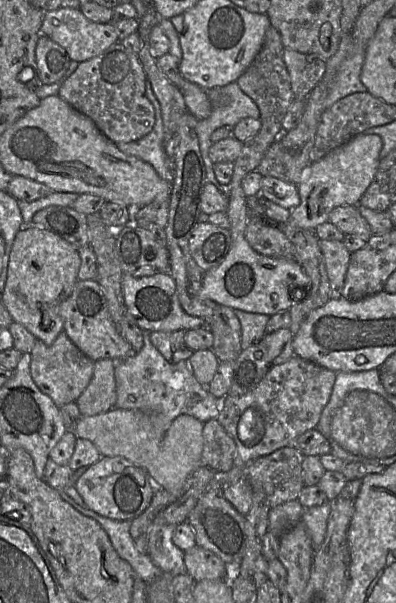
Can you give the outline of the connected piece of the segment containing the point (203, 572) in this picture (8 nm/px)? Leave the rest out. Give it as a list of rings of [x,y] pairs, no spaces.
[[[195,546],[185,552],[185,571],[195,581],[225,578],[226,563],[212,551]]]

